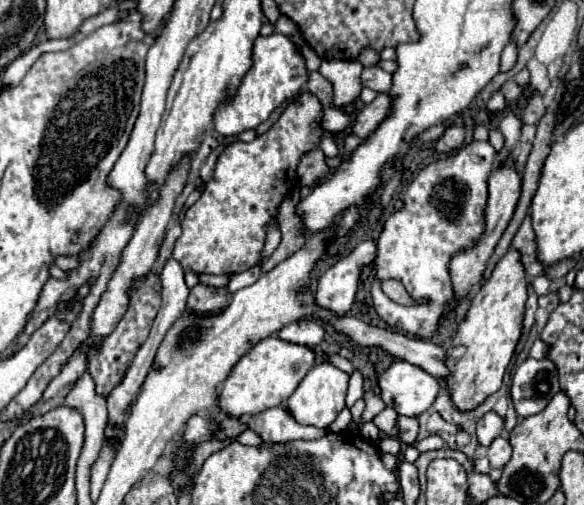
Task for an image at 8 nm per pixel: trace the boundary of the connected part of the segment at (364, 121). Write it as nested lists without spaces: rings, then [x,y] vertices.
[[[378,94],[378,96],[374,98],[374,102],[362,106],[362,108],[356,112],[356,116],[354,116],[352,134],[356,134],[358,138],[370,136],[370,134],[376,130],[376,126],[388,116],[388,112],[390,112],[390,108],[392,108],[390,102],[392,102],[390,96]]]

